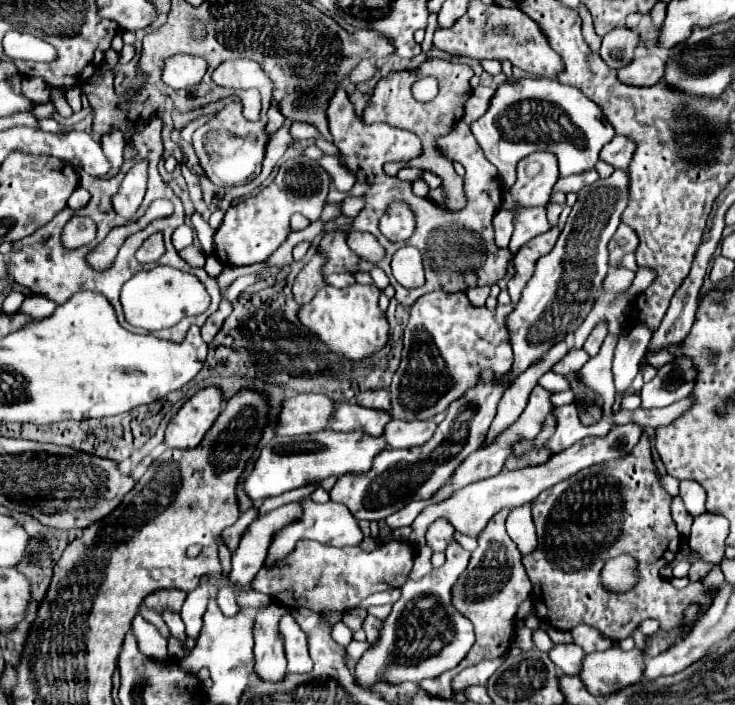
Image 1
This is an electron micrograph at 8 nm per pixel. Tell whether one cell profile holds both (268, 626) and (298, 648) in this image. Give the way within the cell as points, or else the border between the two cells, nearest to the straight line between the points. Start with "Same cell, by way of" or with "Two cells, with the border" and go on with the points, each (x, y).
Two cells, with the border (289, 672), (287, 670), (283, 638), (279, 634), (279, 622), (290, 611)

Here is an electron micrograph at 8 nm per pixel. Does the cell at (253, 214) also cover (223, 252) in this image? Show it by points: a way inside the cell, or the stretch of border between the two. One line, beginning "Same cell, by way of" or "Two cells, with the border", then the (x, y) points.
Same cell, by way of (222, 251)

